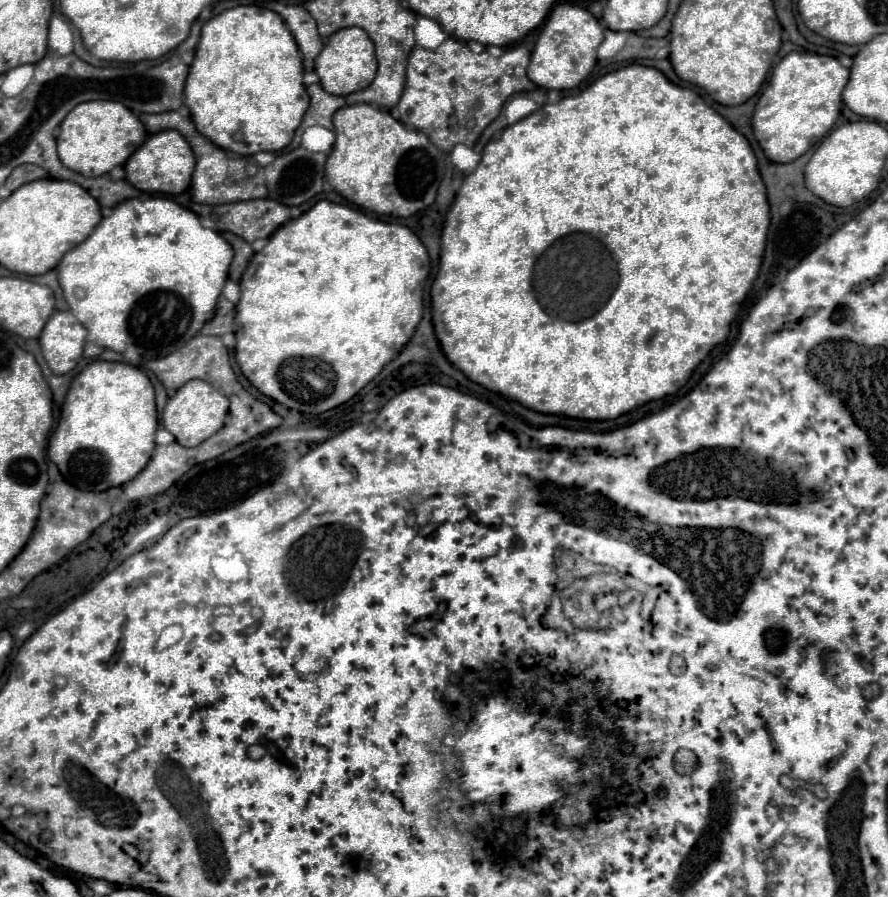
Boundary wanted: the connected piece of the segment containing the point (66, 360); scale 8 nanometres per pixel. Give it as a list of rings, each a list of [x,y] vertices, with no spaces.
[[[54,312],[39,337],[40,348],[54,374],[66,374],[82,358],[86,328],[70,312]]]

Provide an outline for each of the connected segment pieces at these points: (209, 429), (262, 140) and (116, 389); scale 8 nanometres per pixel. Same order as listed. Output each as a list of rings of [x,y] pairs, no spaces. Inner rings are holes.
[[[190,380],[168,400],[164,408],[164,428],[176,436],[178,444],[198,446],[222,428],[226,414],[228,398],[224,394],[220,394],[212,384],[204,380]]]
[[[236,6],[204,24],[194,62],[190,64],[190,74],[186,78],[184,98],[192,112],[196,130],[222,150],[230,150],[240,156],[252,156],[262,150],[276,152],[290,144],[304,112],[308,110],[310,98],[302,76],[304,68],[298,46],[282,18],[268,8]]]
[[[96,360],[88,364],[70,384],[62,404],[60,422],[48,440],[48,458],[58,466],[64,480],[80,490],[106,492],[132,480],[152,458],[154,432],[158,428],[158,412],[154,402],[154,388],[148,376],[130,364]]]

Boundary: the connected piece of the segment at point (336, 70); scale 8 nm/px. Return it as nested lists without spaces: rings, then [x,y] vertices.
[[[342,28],[336,34],[330,36],[328,44],[324,46],[322,54],[316,58],[314,72],[320,78],[320,86],[334,96],[348,96],[352,92],[364,90],[370,86],[370,82],[376,76],[376,56],[374,56],[374,44],[368,38],[368,34],[362,28]]]

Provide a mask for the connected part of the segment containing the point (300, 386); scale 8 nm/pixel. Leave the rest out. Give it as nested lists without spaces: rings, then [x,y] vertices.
[[[320,200],[300,218],[290,220],[288,224],[280,226],[268,238],[268,244],[258,254],[252,256],[246,272],[242,274],[242,280],[240,280],[242,298],[236,304],[236,318],[234,318],[234,326],[238,326],[234,332],[236,334],[236,362],[242,370],[242,374],[264,396],[300,412],[300,414],[310,414],[310,412],[320,414],[320,412],[326,412],[326,410],[332,410],[332,408],[344,404],[354,394],[358,394],[412,338],[423,315],[423,281],[428,277],[428,272],[430,272],[428,250],[410,228],[371,217],[352,206],[342,206],[342,204],[334,204],[328,200]]]

